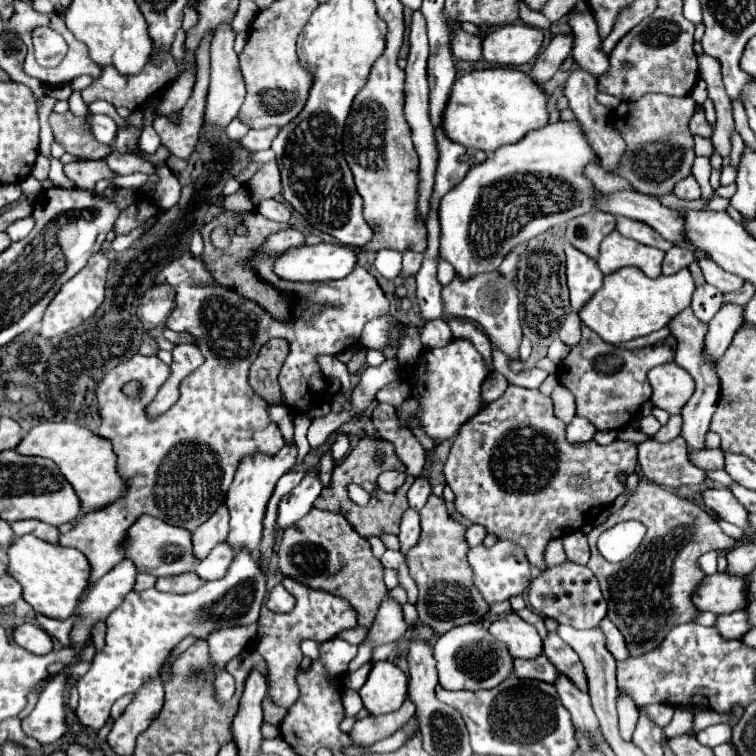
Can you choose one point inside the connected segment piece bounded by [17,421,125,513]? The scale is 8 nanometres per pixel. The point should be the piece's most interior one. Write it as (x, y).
(86, 460)

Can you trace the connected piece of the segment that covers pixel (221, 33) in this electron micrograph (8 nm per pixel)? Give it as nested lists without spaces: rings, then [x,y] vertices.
[[[221,25],[217,29],[213,43],[211,43],[211,83],[209,83],[209,95],[207,95],[207,107],[205,107],[205,125],[217,125],[227,127],[231,119],[239,113],[243,101],[245,101],[245,83],[239,71],[237,53],[233,51],[235,31],[231,25]]]

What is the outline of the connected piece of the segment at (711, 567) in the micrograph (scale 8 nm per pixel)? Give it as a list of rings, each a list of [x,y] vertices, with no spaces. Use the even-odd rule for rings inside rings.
[[[711,551],[711,553],[705,553],[699,557],[699,565],[701,565],[701,571],[705,575],[713,575],[717,571],[717,553]]]

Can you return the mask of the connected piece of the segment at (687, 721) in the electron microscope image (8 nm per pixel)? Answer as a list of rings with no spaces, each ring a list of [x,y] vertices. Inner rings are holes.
[[[676,709],[670,723],[663,728],[666,737],[674,737],[693,730],[693,714],[686,709]]]

